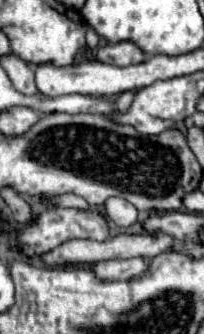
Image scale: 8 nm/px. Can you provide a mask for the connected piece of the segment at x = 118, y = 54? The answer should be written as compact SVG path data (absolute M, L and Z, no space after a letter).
M117 42L117 44L101 46L97 50L97 60L113 66L129 66L143 62L145 54L133 42Z

